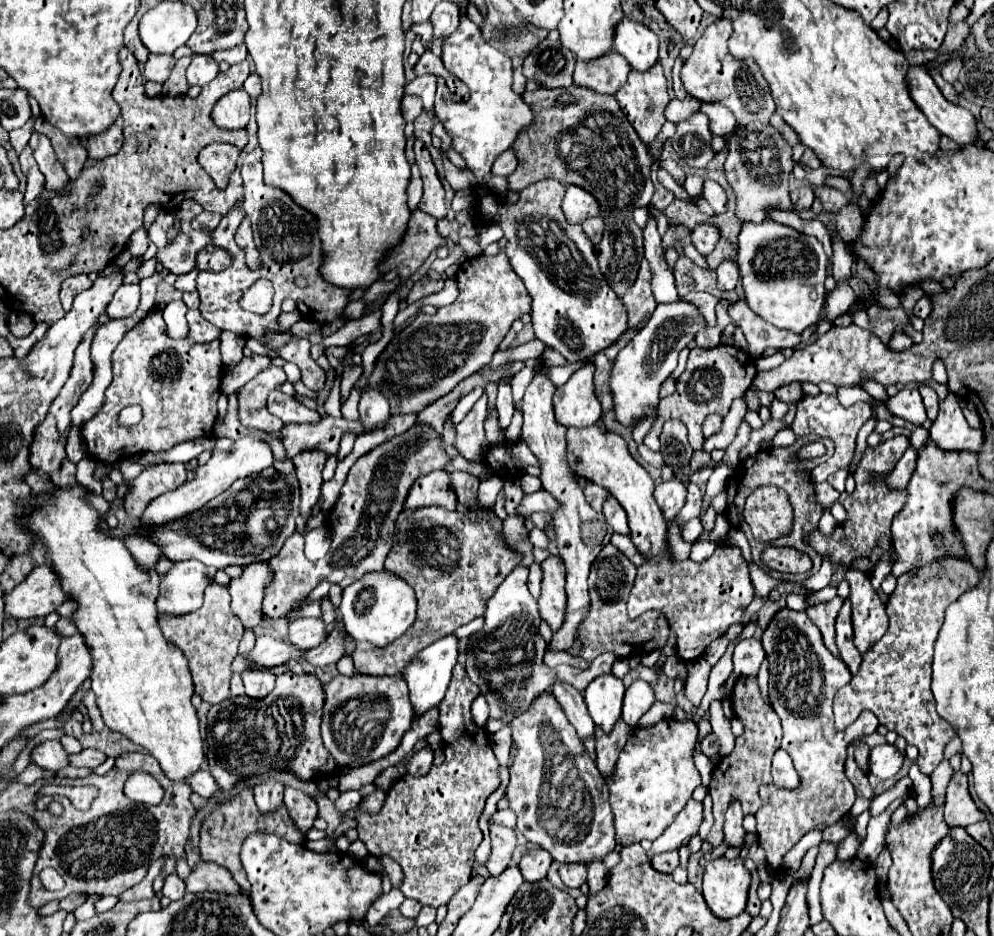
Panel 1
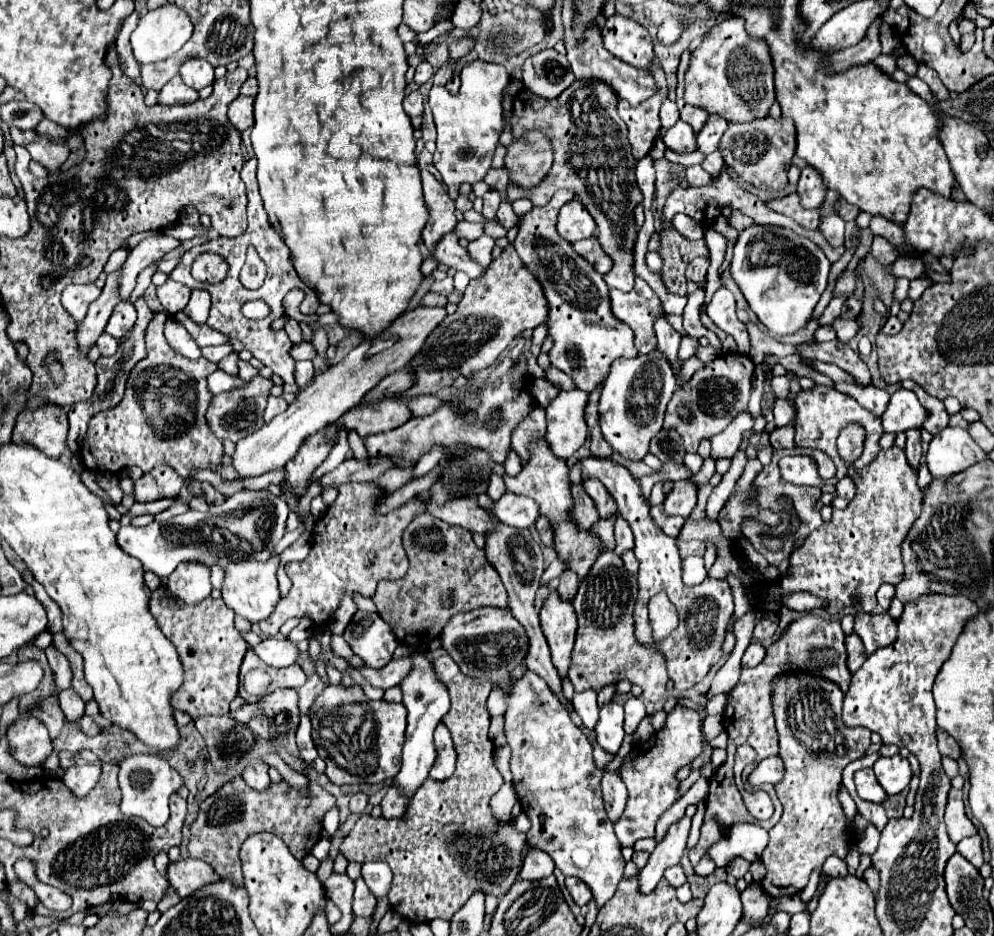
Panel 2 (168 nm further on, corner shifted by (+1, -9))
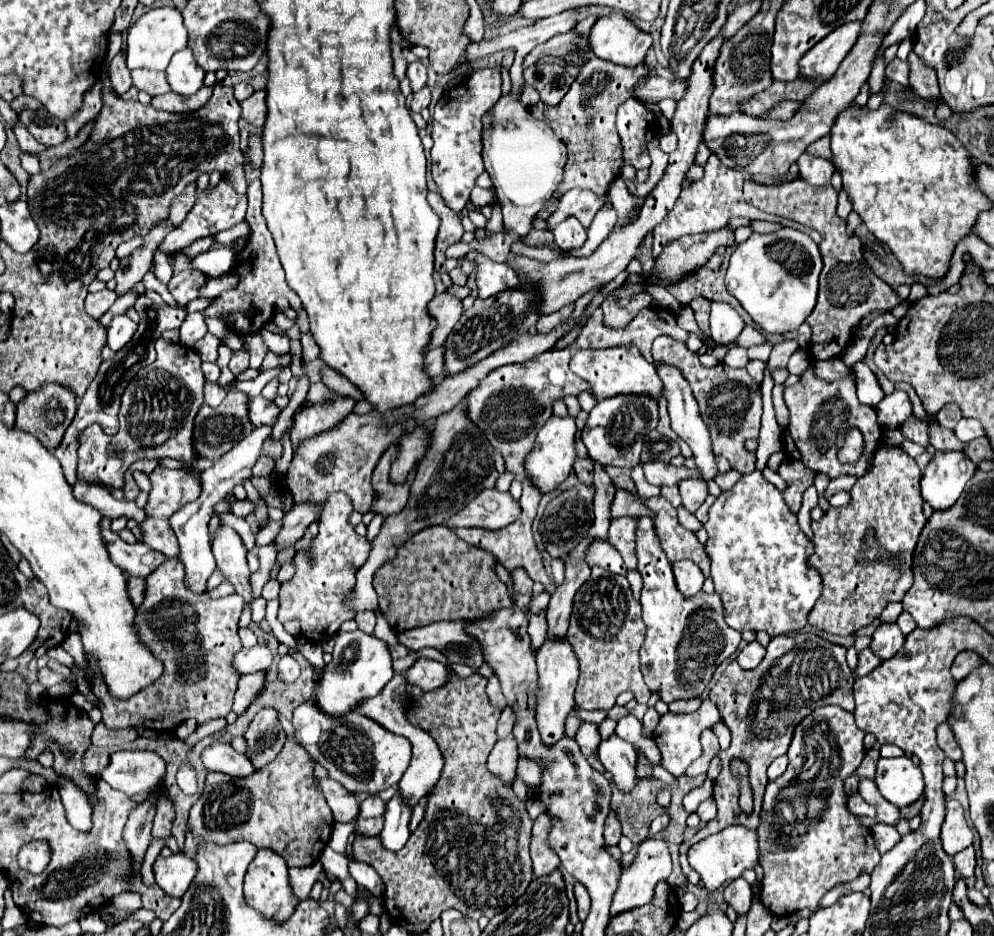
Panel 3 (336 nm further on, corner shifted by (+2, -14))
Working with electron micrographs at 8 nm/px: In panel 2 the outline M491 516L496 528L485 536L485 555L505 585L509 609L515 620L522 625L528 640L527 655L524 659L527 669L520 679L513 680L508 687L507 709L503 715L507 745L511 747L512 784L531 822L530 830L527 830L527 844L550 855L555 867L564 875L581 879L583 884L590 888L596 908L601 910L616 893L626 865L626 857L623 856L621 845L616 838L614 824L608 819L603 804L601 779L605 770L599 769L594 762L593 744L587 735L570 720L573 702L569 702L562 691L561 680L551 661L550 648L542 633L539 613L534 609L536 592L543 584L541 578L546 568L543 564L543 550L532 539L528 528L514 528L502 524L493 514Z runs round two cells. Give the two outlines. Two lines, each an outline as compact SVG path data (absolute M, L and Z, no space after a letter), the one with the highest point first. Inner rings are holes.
M493 514L491 516L496 523L496 528L493 532L487 533L485 536L485 555L492 567L498 572L503 585L505 585L509 598L509 609L513 617L519 621L519 624L525 630L528 640L527 655L524 659L525 666L528 670L532 670L538 676L542 677L546 681L546 684L550 686L551 691L559 697L567 711L572 713L573 702L569 702L562 691L561 680L559 680L558 673L555 672L551 661L550 648L542 633L539 613L534 609L536 592L539 586L543 584L541 578L546 568L543 564L543 550L532 539L528 528L514 528L502 524Z
M526 669L520 679L513 680L507 692L505 736L511 747L510 766L513 787L524 811L529 815L531 827L527 830L527 844L550 855L555 867L566 876L574 876L590 888L596 908L605 908L612 899L624 873L626 857L616 838L614 824L608 819L603 804L601 779L605 770L599 769L593 759L593 744L587 735L570 720L571 712L561 703L550 686L534 671Z

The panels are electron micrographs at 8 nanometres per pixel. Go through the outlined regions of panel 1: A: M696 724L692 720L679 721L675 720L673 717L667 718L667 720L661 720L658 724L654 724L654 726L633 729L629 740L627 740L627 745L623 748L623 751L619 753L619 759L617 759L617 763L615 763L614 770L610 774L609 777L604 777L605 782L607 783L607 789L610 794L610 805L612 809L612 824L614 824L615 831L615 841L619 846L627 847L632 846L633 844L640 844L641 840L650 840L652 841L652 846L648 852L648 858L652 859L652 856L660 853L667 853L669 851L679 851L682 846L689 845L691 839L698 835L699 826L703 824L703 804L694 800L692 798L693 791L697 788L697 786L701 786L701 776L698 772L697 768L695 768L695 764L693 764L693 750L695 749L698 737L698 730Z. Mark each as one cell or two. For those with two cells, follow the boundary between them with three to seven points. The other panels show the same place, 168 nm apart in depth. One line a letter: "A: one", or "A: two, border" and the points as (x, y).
A: two, border (691, 797), (676, 814), (671, 823), (652, 841)

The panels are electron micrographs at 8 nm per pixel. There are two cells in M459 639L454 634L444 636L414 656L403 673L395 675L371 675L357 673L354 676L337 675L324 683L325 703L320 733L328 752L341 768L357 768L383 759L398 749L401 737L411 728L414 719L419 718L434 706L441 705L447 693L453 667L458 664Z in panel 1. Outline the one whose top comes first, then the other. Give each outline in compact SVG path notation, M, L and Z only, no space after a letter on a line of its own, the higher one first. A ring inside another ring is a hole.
M454 634L444 636L414 656L409 665L403 669L403 677L407 680L408 692L412 706L415 707L415 717L419 718L434 706L441 705L447 693L452 677L453 667L458 664L459 639Z
M403 673L337 675L329 683L324 683L324 689L320 733L323 745L333 755L339 769L367 765L396 751L401 737L416 719Z

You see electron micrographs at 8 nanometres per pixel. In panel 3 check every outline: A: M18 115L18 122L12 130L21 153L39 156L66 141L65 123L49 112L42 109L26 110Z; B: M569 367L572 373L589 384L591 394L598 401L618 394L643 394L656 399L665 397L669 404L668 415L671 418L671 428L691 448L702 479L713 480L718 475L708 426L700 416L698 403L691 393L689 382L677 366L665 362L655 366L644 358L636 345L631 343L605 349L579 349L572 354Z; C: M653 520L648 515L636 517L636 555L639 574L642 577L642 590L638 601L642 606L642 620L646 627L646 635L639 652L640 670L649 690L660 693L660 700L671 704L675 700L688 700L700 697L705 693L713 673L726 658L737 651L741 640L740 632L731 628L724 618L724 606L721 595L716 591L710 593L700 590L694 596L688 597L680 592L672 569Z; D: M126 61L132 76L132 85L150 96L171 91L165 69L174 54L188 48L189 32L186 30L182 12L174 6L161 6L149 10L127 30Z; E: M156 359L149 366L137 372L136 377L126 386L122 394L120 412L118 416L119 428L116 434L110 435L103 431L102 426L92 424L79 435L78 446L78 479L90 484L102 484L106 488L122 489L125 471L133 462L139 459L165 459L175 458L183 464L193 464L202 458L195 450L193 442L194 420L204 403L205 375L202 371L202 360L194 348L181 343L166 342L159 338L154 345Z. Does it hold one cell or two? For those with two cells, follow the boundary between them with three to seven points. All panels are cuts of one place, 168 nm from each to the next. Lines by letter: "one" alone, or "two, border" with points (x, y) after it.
A: two, border (18, 121), (38, 141), (51, 147)
B: two, border (656, 366), (655, 371), (661, 382), (662, 396)
C: one
D: two, border (131, 71), (135, 68), (163, 71)
E: one

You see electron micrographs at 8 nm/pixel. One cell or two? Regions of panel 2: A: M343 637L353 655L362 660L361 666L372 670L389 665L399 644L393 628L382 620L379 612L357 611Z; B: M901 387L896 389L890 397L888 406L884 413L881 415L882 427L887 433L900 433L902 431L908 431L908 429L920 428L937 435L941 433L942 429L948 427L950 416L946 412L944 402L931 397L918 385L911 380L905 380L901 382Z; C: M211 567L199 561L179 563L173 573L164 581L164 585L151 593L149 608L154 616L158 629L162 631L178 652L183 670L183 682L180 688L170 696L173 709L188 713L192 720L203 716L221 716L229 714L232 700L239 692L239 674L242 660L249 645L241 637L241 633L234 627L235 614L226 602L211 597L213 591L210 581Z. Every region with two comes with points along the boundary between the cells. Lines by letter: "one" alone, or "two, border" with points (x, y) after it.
A: one
B: two, border (902, 388), (911, 390), (926, 411), (926, 416), (921, 426)
C: two, border (164, 585), (176, 599), (181, 600), (185, 604), (194, 604), (209, 596)

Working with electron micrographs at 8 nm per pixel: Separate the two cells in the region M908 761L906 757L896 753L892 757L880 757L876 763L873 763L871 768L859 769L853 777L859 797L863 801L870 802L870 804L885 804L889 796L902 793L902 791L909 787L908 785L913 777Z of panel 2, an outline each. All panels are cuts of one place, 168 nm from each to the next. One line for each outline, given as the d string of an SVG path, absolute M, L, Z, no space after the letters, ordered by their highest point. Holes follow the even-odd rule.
M896 753L892 757L880 757L871 766L878 784L884 788L889 796L898 795L909 787L913 772L908 761L906 757Z
M872 768L859 769L854 774L854 783L856 792L863 801L870 804L885 804L889 795L886 794L884 788L878 784L874 770Z

